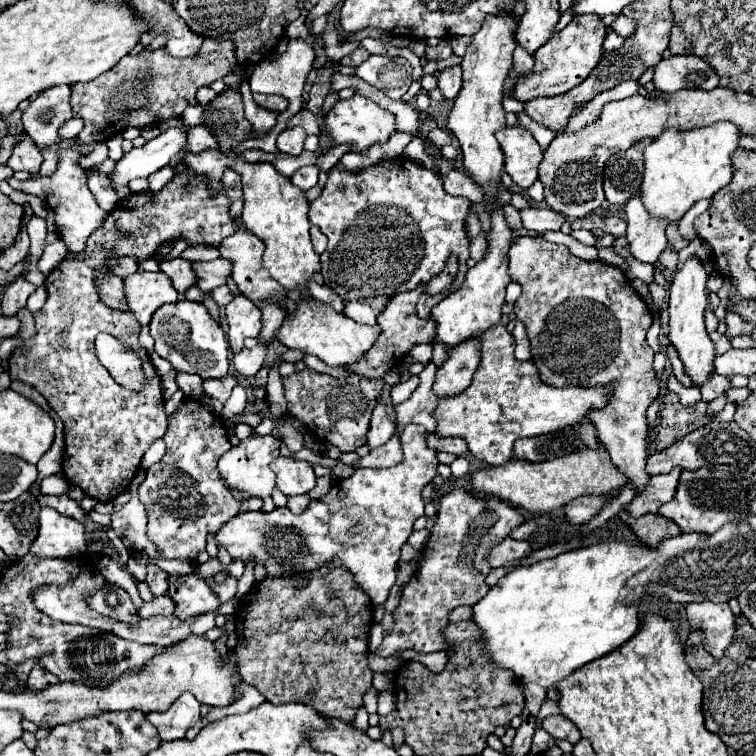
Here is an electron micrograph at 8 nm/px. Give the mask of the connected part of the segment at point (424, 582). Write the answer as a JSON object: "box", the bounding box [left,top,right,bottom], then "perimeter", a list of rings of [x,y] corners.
{"box":[377,489,523,657],"perimeter":[[[453,489],[453,491],[445,493],[441,497],[441,501],[439,501],[437,521],[435,521],[435,525],[431,529],[429,541],[423,547],[421,569],[417,569],[417,573],[405,585],[401,603],[399,603],[395,615],[393,615],[395,627],[393,627],[391,633],[387,633],[383,637],[383,643],[379,645],[377,655],[391,657],[399,649],[413,649],[413,651],[419,651],[419,653],[433,653],[433,651],[439,651],[439,649],[447,649],[445,641],[441,639],[439,633],[449,623],[447,621],[449,611],[459,607],[459,605],[473,605],[481,597],[487,595],[489,585],[485,583],[485,577],[491,571],[489,561],[487,561],[489,551],[493,549],[493,545],[497,541],[505,539],[511,533],[511,529],[521,525],[521,523],[523,523],[523,515],[517,509],[513,509],[511,505],[507,505],[505,501],[499,501],[499,499],[475,499],[463,489]]]}

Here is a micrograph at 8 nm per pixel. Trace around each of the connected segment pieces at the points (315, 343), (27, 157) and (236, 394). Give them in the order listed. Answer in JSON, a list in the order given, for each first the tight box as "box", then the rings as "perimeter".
[{"box":[277,297,381,367],"perimeter":[[[303,297],[297,303],[295,315],[285,317],[283,327],[277,331],[277,339],[283,345],[287,345],[289,349],[299,349],[307,355],[315,355],[331,367],[357,363],[357,359],[365,357],[369,347],[373,347],[373,343],[377,341],[379,335],[381,335],[379,325],[369,327],[369,325],[355,323],[355,321],[347,319],[345,315],[339,315],[337,311],[333,311],[333,307],[329,307],[325,303],[319,303],[311,297]]]},{"box":[7,131,43,173],"perimeter":[[[25,131],[17,133],[19,141],[15,143],[15,149],[7,161],[7,165],[13,171],[27,171],[27,173],[37,173],[41,163],[43,163],[43,155],[37,149],[37,145],[27,137]]]},{"box":[223,385,247,419],"perimeter":[[[235,385],[235,389],[229,399],[223,405],[223,417],[225,419],[231,419],[231,415],[239,415],[243,409],[245,409],[245,403],[247,403],[247,397],[245,397],[245,387],[243,385]]]}]

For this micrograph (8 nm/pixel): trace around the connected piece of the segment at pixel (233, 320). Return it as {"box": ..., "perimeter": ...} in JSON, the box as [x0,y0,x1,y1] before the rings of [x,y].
{"box":[225,276,261,353],"perimeter":[[[229,276],[227,286],[233,291],[233,301],[227,303],[225,315],[227,315],[227,325],[229,325],[229,345],[233,353],[239,353],[243,347],[243,341],[247,337],[257,337],[261,331],[261,309],[249,301],[241,291],[237,289],[233,279]]]}

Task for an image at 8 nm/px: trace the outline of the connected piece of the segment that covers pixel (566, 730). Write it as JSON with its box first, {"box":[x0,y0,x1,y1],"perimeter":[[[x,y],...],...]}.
{"box":[541,715,581,743],"perimeter":[[[553,715],[553,717],[547,717],[541,727],[553,737],[553,739],[565,739],[569,743],[579,743],[581,741],[581,733],[579,729],[575,727],[573,721],[569,721],[567,717],[563,715]]]}

